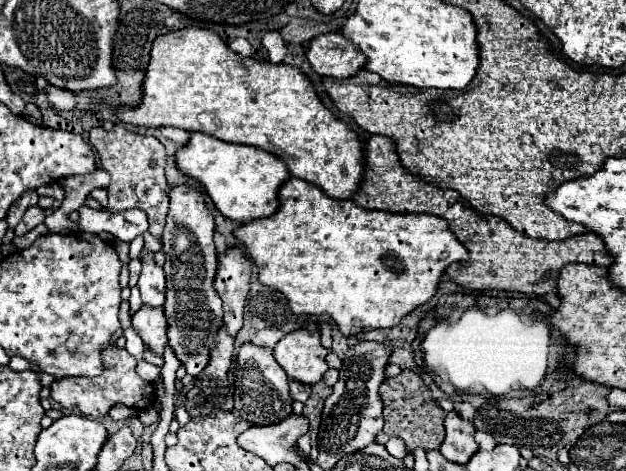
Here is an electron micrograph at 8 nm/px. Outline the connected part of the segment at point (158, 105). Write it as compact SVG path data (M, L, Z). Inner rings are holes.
M184 27L160 35L152 45L152 59L144 79L144 97L136 109L118 109L118 119L134 127L180 127L190 133L200 131L228 143L254 145L286 161L292 177L302 177L318 185L334 199L350 199L362 183L362 141L342 119L324 107L310 79L292 65L274 65L254 57L240 57L214 31L202 27Z

